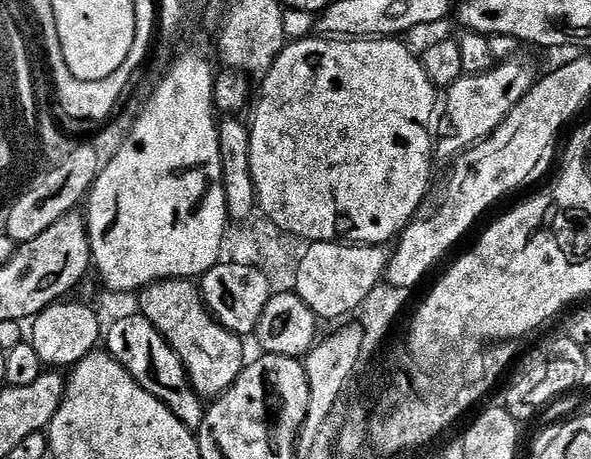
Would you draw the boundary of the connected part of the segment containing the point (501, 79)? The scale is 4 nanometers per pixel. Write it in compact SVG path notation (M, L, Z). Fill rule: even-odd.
M514 57L508 61L501 61L490 68L489 71L478 75L462 75L459 81L455 81L447 89L446 97L443 99L443 111L449 114L449 127L453 130L453 135L461 145L472 145L482 139L487 138L490 133L499 127L511 113L511 109L532 89L534 83L539 78L539 71L536 71L529 63L520 63L520 58Z

